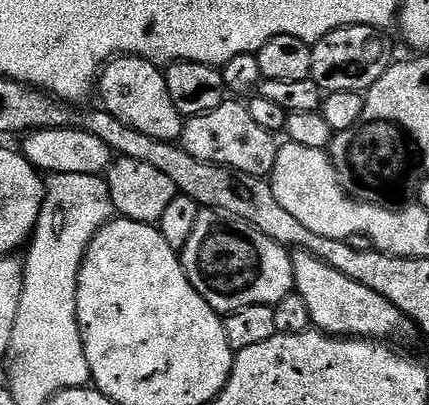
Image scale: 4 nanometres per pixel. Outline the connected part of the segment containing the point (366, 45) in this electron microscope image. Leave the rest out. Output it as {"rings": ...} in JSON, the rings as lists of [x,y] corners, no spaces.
{"rings":[[[364,23],[333,29],[311,48],[313,53],[311,80],[324,93],[346,91],[366,93],[391,68],[393,62],[391,47],[383,35],[386,34],[380,28],[367,27]]]}

